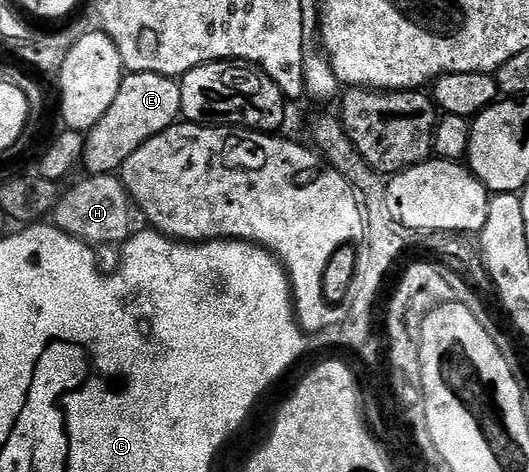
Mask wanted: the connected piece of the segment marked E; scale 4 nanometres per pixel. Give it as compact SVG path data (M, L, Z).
M126 73L116 95L116 103L112 103L104 119L100 119L100 123L96 123L96 127L89 130L84 165L94 175L113 174L121 170L128 155L132 155L136 147L160 135L160 131L175 124L181 117L180 84L175 78L155 73Z

